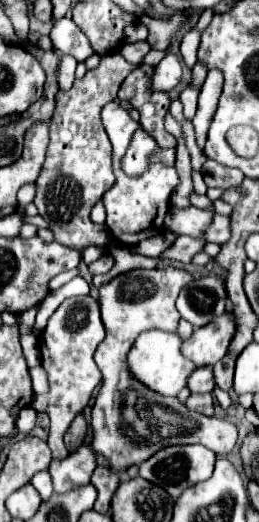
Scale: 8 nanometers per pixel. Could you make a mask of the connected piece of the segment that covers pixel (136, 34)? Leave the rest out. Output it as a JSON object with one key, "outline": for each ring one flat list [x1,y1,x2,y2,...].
{"outline":[[138,20,136,26,128,26,128,30,124,30,124,36,126,36,126,42,138,42,138,40,146,40,148,30,146,30,146,26]]}

